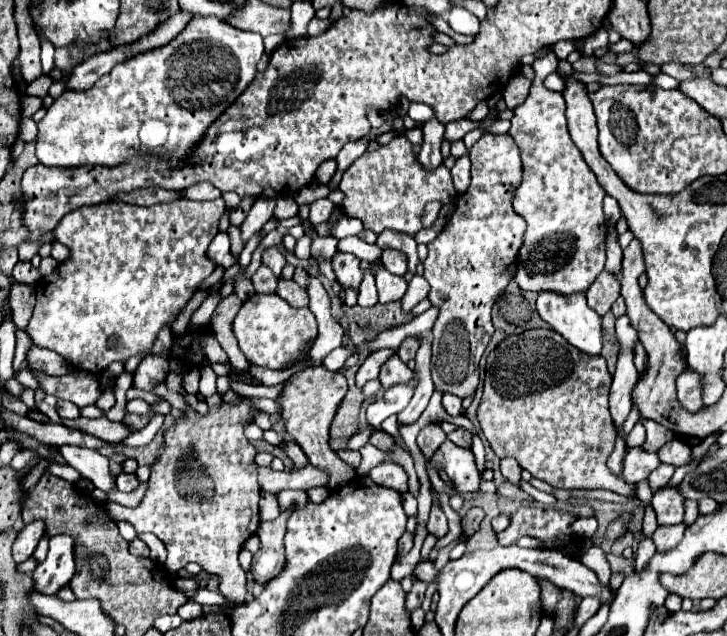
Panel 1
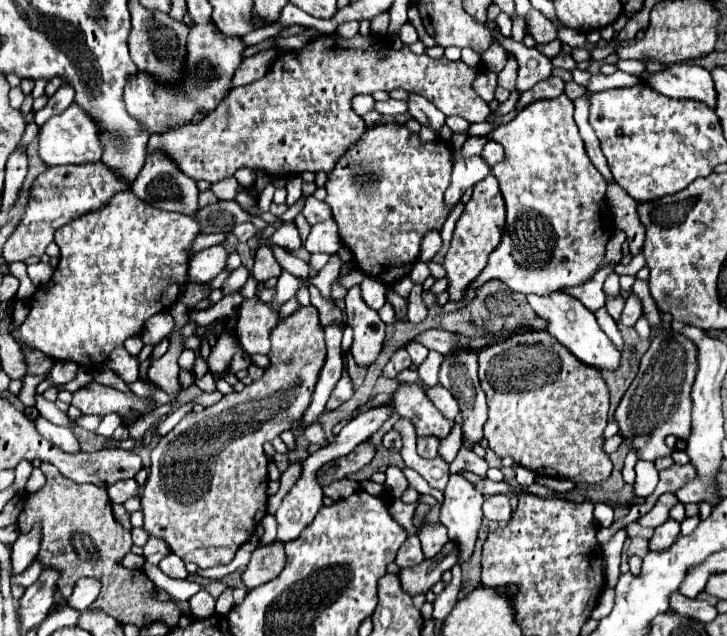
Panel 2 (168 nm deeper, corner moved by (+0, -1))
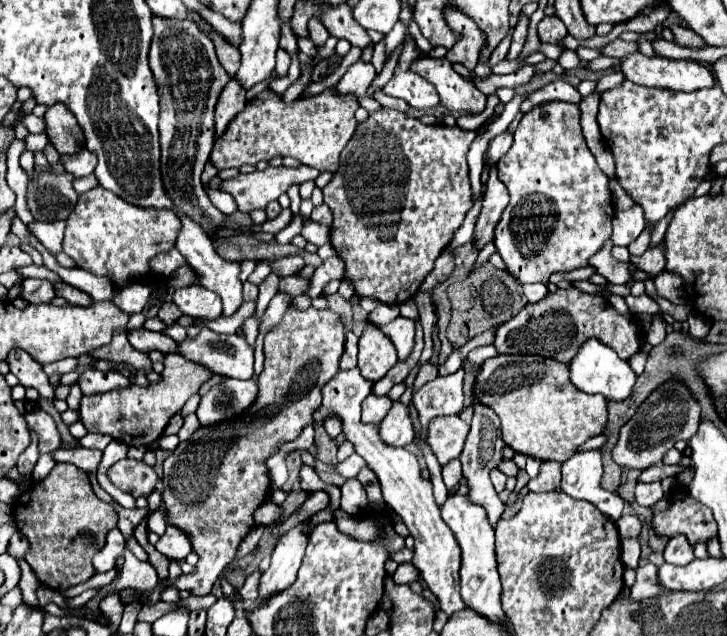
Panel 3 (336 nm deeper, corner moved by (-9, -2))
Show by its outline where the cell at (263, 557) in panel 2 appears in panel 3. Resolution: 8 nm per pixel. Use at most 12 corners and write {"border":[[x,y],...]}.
{"border":[[261,572],[247,576],[239,594],[243,600],[255,602],[259,596]]}

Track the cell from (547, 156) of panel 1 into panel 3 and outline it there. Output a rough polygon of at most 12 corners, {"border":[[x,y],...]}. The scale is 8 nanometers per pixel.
{"border":[[579,104],[527,112],[497,164],[493,242],[549,284],[611,238],[609,178]]}

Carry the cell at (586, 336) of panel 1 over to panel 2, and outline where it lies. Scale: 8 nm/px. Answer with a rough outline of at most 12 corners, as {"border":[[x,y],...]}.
{"border":[[528,295],[580,363],[616,371],[620,351],[578,299]]}

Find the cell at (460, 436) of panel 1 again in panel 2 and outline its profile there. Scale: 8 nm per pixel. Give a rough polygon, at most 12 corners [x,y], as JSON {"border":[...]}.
{"border":[[462,447],[450,463],[450,473],[472,471],[486,479],[488,463]]}

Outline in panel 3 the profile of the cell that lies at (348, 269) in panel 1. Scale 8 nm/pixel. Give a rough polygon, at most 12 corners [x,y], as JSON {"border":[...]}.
{"border":[[367,322],[359,370],[377,382],[397,362],[387,334]]}

